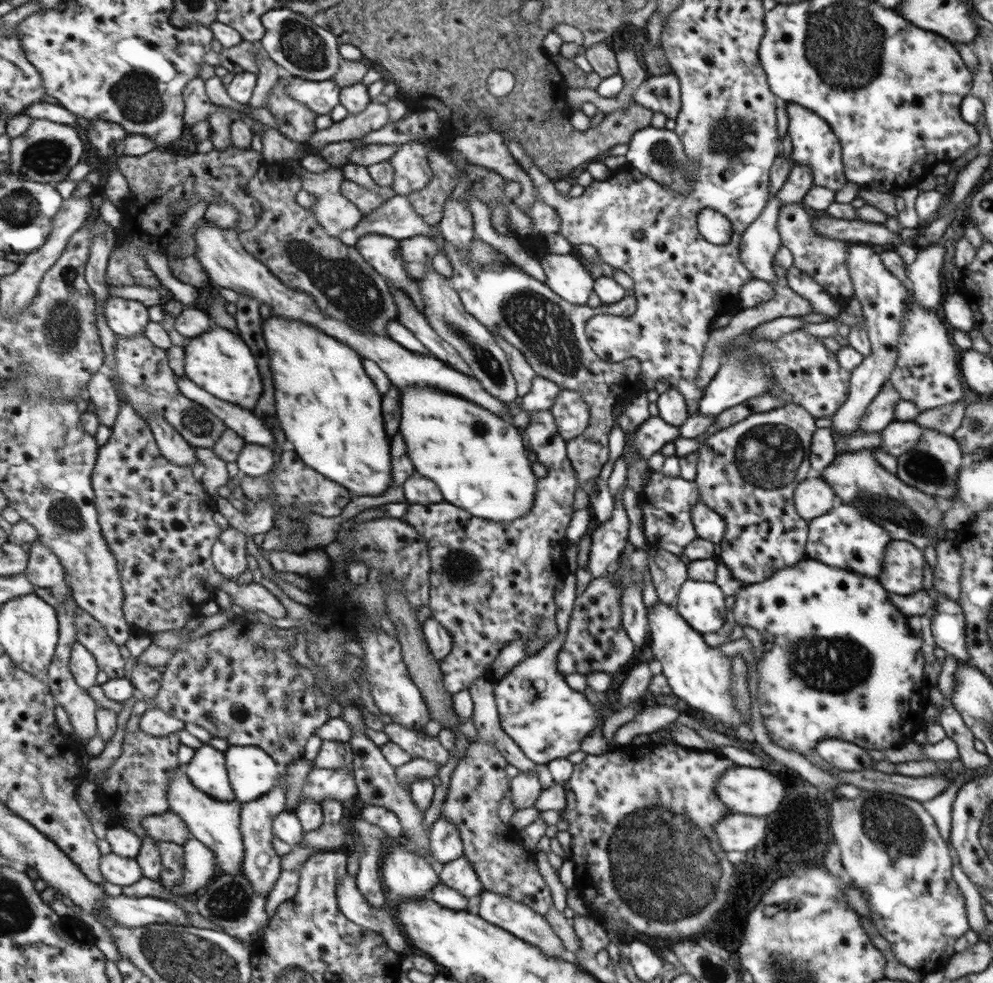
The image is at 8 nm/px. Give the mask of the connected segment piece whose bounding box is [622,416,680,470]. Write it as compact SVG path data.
M651 416L646 419L644 423L636 427L636 431L630 431L625 436L625 448L622 460L625 463L626 469L631 468L631 463L636 461L646 461L646 464L652 454L660 453L668 443L675 442L676 439L680 438L680 428L672 426L672 424L666 424L659 416Z

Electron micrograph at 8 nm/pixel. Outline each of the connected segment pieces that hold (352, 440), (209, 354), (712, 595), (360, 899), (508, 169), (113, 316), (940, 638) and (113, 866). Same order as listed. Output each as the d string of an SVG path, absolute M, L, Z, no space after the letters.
M273 314L263 319L262 328L270 346L272 370L278 386L278 410L280 425L299 456L327 478L336 480L355 496L382 495L390 488L390 444L386 440L386 422L382 422L380 394L362 368L360 354L352 345L346 344L327 332L300 321Z
M218 328L193 338L186 347L186 374L218 398L256 410L264 392L264 380L252 348L240 334Z
M686 579L675 608L698 632L721 632L726 620L725 595L715 582Z
M352 874L344 877L344 882L340 883L340 904L343 906L343 912L356 921L357 925L368 928L372 932L380 934L386 938L387 945L397 952L406 952L406 956L410 956L410 948L406 948L406 940L402 936L401 928L396 925L396 918L390 917L390 914L380 908L374 910L370 906L370 902L362 896L360 889L357 887L356 877Z
M496 129L457 136L451 140L450 147L461 152L468 162L495 169L507 180L520 183L521 193L513 202L522 212L532 205L535 186L530 176L512 158L510 150L505 147L502 134Z
M112 297L106 306L108 323L119 335L134 338L147 331L150 320L149 306L138 300Z
M940 595L936 608L929 614L931 620L930 642L943 648L958 662L973 664L966 646L966 623L959 603Z
M118 853L104 855L103 873L108 881L123 886L132 886L145 876L140 861Z

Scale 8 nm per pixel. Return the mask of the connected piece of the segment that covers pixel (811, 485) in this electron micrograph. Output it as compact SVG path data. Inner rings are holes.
M810 476L795 489L795 507L800 517L810 522L812 519L827 515L837 506L837 495L822 477Z

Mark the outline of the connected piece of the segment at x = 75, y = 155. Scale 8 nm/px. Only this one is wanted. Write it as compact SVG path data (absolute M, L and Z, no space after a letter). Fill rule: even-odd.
M36 119L26 134L13 139L12 172L24 180L57 185L68 180L74 166L82 162L86 154L86 142L76 126Z

